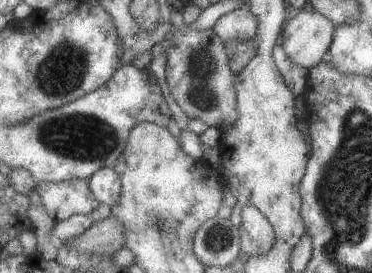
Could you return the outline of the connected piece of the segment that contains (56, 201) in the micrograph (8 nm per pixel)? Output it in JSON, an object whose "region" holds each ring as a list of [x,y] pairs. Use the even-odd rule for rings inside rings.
{"region":[[[88,180],[40,182],[36,189],[47,211],[55,211],[57,221],[69,219],[75,214],[89,215],[101,203]]]}

